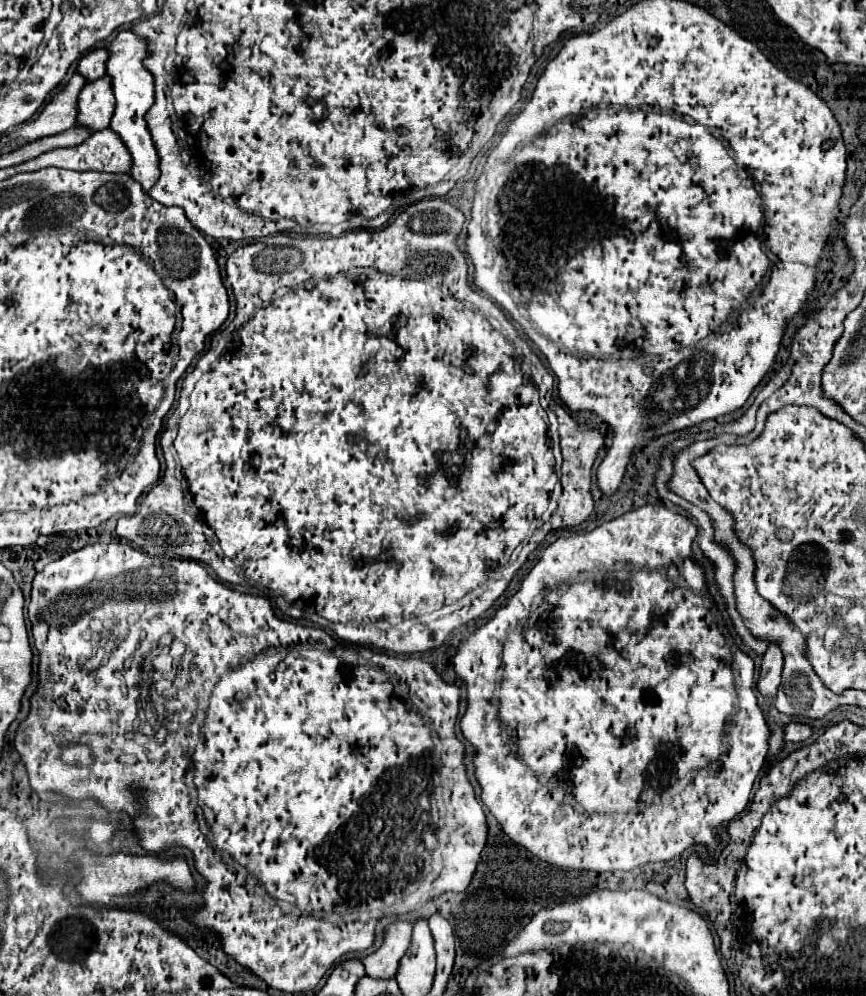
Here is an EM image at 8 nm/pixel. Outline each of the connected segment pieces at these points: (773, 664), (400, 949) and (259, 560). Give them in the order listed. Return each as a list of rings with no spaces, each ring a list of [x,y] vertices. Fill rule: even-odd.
[[[770,644],[768,650],[764,652],[764,660],[762,660],[762,666],[760,666],[760,680],[756,682],[756,688],[766,698],[774,698],[776,696],[776,688],[780,686],[782,664],[784,664],[782,650],[778,648],[778,644]]]
[[[394,920],[384,930],[382,946],[368,954],[362,962],[366,966],[366,974],[372,978],[392,978],[398,970],[398,962],[410,946],[412,922],[410,920]]]
[[[430,198],[410,204],[382,230],[352,230],[336,238],[280,234],[280,244],[276,246],[252,242],[228,256],[226,282],[232,286],[236,298],[236,316],[224,330],[212,336],[210,348],[202,354],[192,372],[185,375],[168,430],[160,438],[164,450],[174,450],[170,460],[166,458],[164,478],[142,498],[136,514],[118,520],[116,534],[150,556],[166,554],[200,560],[226,584],[256,588],[258,594],[264,594],[272,602],[272,608],[278,614],[284,614],[284,618],[318,624],[318,628],[334,632],[340,640],[366,648],[390,650],[396,654],[426,652],[442,646],[456,626],[484,614],[504,593],[508,586],[506,582],[512,580],[530,550],[550,530],[578,526],[592,514],[592,466],[604,438],[598,430],[584,428],[582,420],[578,422],[578,418],[570,416],[560,404],[552,404],[552,376],[542,366],[540,358],[532,352],[530,344],[520,338],[504,312],[490,298],[480,296],[468,286],[464,254],[454,244],[462,224],[464,214],[458,208],[446,200]],[[558,448],[562,448],[562,466],[560,454],[556,452]],[[560,484],[564,492],[558,504],[564,512],[552,512],[552,520],[542,526],[540,522],[542,514],[548,510],[548,498],[552,492],[560,490]],[[526,540],[528,548],[522,548],[522,552],[514,556],[512,572],[502,574],[504,564],[510,564],[508,560],[516,546]]]

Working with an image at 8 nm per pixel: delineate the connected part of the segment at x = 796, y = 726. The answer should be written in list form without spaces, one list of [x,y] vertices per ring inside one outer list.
[[[790,722],[786,726],[786,740],[790,740],[790,742],[808,740],[812,734],[814,734],[814,728],[808,724],[802,724],[802,722]]]

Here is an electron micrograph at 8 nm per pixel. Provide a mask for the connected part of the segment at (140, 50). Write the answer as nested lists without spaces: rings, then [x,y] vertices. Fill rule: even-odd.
[[[120,30],[108,44],[108,50],[110,60],[106,62],[106,72],[112,76],[112,90],[116,96],[116,110],[110,120],[110,128],[120,134],[128,146],[132,154],[132,176],[142,184],[144,194],[148,194],[148,188],[152,188],[156,178],[160,178],[160,158],[156,156],[156,146],[152,144],[152,134],[148,132],[148,124],[144,120],[146,112],[154,104],[154,76],[144,68],[144,56],[150,56],[148,44],[144,44],[144,40],[140,40],[132,30]]]

